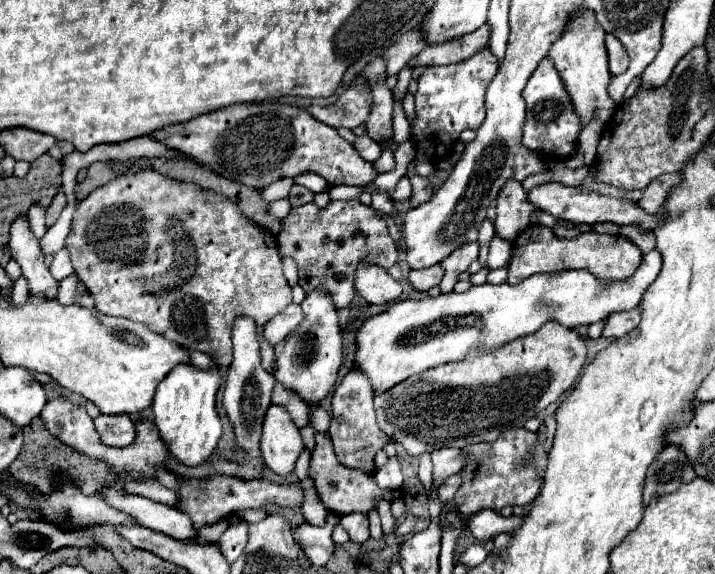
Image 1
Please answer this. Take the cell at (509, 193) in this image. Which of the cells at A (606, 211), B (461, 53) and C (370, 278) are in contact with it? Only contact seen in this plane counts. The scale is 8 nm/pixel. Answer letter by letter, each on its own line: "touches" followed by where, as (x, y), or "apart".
A: touches (529, 200)
B: apart
C: apart

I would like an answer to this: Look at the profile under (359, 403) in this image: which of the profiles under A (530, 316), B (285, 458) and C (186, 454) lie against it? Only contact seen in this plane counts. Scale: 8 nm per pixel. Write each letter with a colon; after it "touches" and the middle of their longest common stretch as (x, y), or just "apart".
A: touches (365, 374)
B: apart
C: apart

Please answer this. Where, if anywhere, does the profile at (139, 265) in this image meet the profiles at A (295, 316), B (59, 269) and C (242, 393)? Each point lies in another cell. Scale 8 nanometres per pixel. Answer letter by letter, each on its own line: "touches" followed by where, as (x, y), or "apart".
A: touches (273, 317)
B: touches (70, 258)
C: touches (231, 332)

